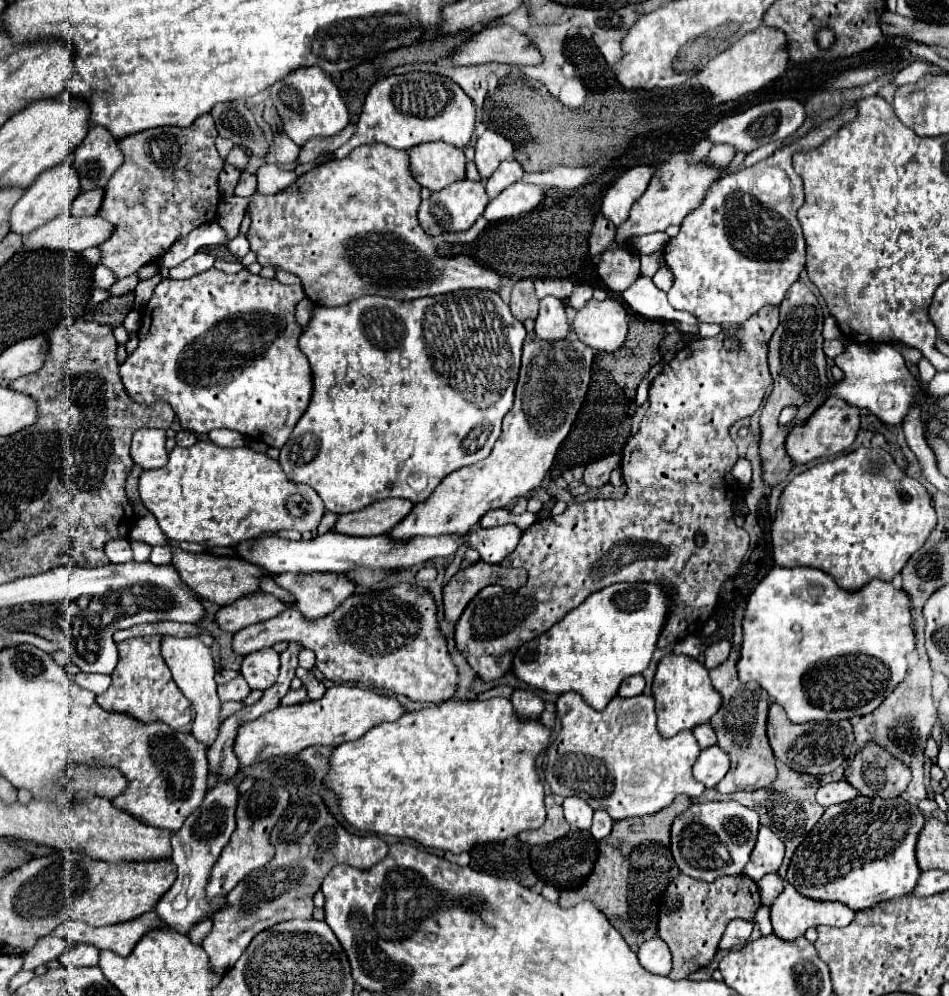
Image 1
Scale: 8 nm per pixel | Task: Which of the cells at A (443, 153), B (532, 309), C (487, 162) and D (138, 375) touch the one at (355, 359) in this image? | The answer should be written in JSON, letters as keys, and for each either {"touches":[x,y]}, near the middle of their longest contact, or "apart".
{"A":"apart","B":{"touches":[514,315]},"C":"apart","D":{"touches":[312,386]}}

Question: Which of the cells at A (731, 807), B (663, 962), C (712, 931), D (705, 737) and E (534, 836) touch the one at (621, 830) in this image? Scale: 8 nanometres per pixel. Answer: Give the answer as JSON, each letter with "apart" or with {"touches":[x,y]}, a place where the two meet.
{"A":{"touches":[669,838]},"B":{"touches":[646,940]},"C":{"touches":[661,902]},"D":"apart","E":"apart"}

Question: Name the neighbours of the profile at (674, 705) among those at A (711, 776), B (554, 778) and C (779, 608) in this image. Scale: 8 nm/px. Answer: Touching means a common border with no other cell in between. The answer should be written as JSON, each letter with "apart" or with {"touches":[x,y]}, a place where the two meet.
{"A":"apart","B":{"touches":[656,725]},"C":"apart"}

